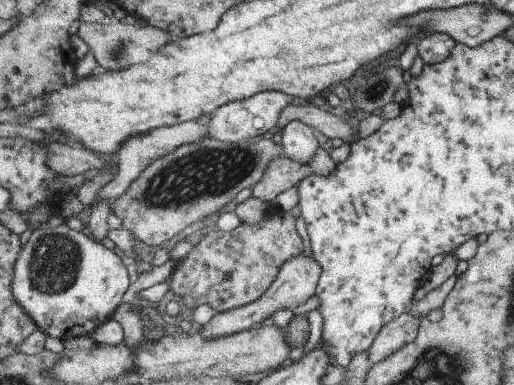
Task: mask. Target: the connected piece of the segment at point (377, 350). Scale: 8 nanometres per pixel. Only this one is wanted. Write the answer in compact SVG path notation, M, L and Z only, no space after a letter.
M405 313L395 321L391 321L377 335L374 346L369 351L369 363L372 366L378 365L405 345L415 341L419 336L420 327L421 319L411 313Z

